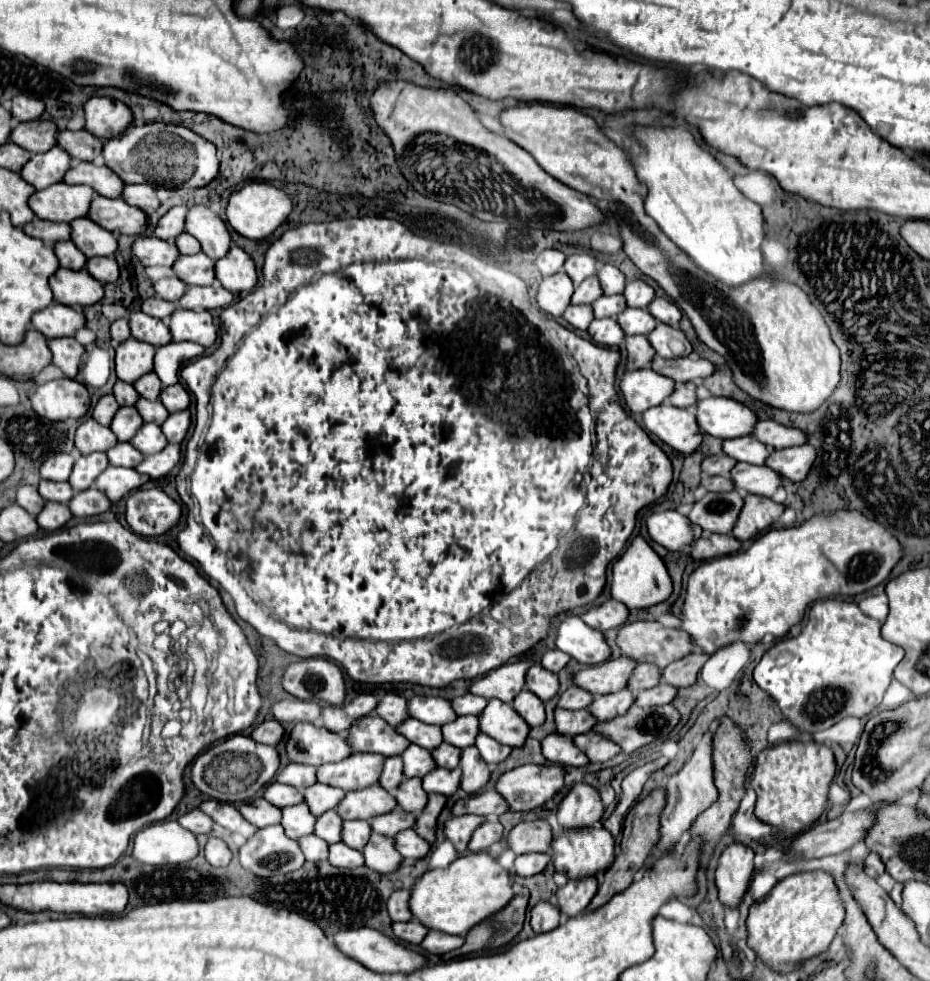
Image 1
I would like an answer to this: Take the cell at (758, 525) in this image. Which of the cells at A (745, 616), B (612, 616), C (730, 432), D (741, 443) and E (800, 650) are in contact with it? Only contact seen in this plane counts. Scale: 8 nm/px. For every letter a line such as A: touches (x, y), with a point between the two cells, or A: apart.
A: touches (764, 531)
B: apart
C: apart
D: apart
E: apart

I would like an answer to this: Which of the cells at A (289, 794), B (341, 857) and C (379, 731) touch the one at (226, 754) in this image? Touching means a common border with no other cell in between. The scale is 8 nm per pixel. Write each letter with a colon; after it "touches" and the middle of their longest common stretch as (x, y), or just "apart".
A: touches (266, 785)
B: apart
C: apart

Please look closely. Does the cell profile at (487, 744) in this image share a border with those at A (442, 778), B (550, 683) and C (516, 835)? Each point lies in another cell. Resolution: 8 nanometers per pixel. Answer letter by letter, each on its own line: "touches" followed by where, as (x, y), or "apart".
A: apart
B: apart
C: apart

